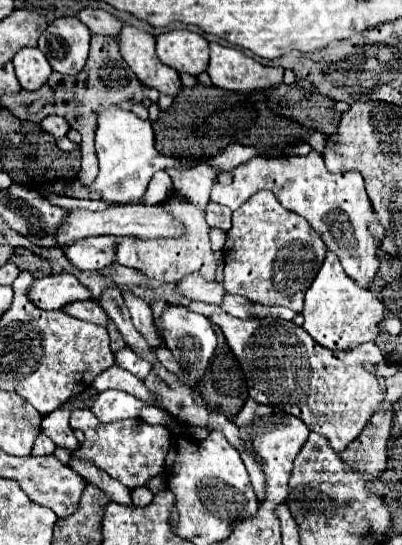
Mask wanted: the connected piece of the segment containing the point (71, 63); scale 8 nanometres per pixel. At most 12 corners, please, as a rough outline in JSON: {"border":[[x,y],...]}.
{"border":[[75,16],[57,18],[39,50],[61,74],[81,72],[89,28]]}

